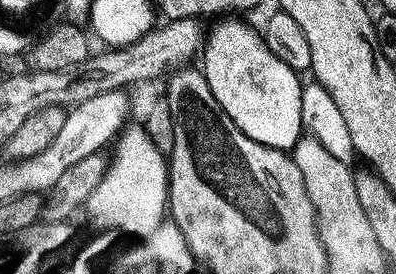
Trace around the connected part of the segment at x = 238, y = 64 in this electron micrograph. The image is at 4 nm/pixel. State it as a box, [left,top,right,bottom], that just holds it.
[201,23,305,152]

